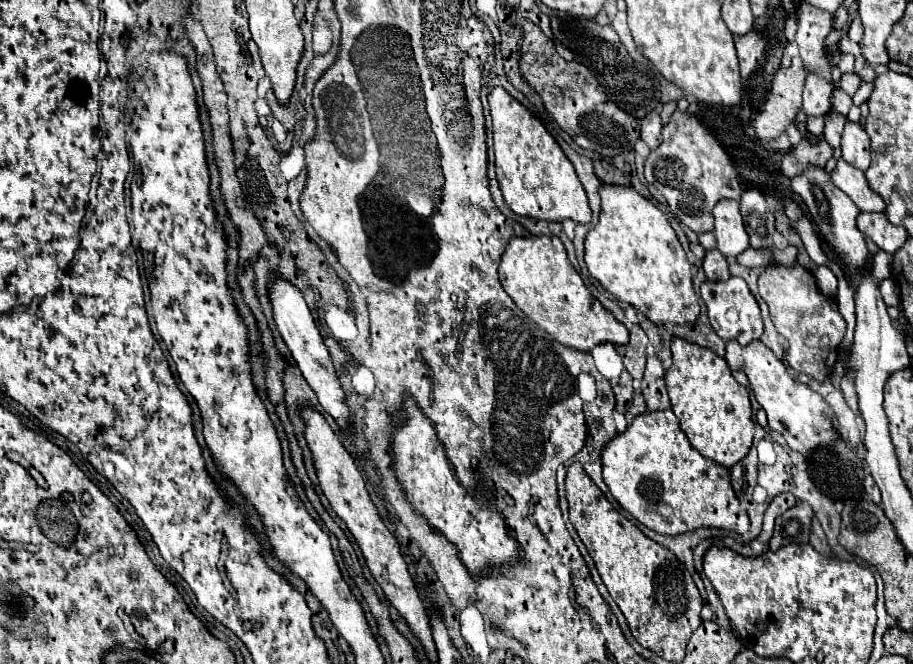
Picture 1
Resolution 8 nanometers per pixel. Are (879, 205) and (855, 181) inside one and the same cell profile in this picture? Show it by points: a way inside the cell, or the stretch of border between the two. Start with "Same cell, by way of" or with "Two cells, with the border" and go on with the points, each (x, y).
Same cell, by way of (862, 198)

